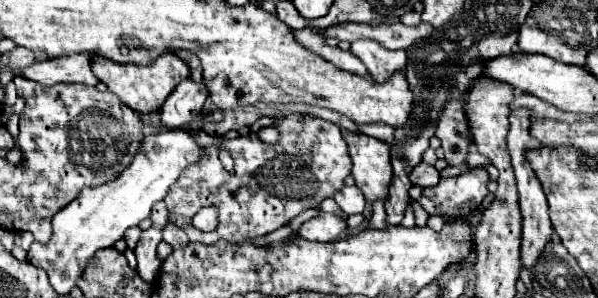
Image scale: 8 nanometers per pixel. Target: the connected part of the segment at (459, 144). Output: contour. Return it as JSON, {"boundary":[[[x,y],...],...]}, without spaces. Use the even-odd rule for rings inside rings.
{"boundary":[[[464,99],[448,103],[444,115],[440,115],[436,137],[442,139],[442,149],[446,153],[448,165],[462,165],[468,153],[468,145],[472,143],[464,115]]]}

